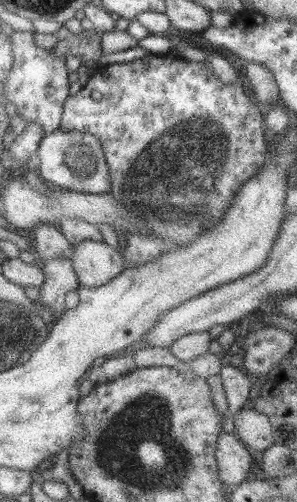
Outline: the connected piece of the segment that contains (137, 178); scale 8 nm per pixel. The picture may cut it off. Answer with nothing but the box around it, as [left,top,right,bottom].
[57,51,267,268]

